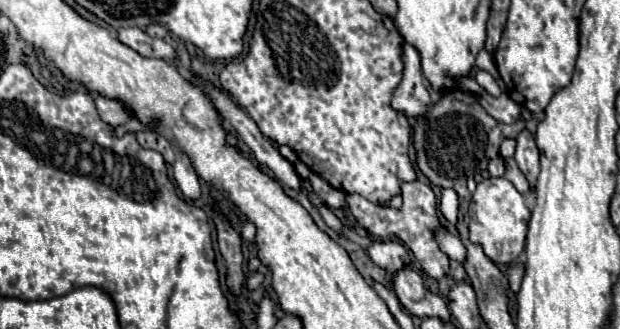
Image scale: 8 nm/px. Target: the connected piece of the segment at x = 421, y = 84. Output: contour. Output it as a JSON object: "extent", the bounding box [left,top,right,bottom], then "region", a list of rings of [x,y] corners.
{"extent":[391,43,431,117],"region":[[[408,43],[403,44],[403,79],[393,95],[391,107],[405,113],[407,117],[419,117],[427,111],[431,99],[425,87],[425,77],[421,75],[419,51]]]}

